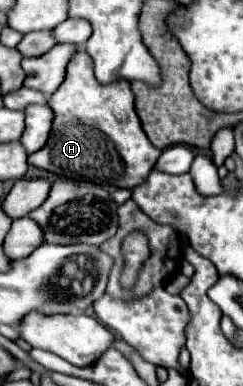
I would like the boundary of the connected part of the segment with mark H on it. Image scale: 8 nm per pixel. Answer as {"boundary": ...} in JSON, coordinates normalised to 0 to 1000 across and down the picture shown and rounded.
{"boundary":[[[321,132],[280,168],[272,210],[206,251],[230,293],[198,370],[115,407],[140,433],[198,438],[305,469],[379,469],[403,479],[568,484],[634,438],[658,386],[617,376],[551,288],[551,241],[527,210],[412,220],[379,184],[379,153],[354,132]]]}

